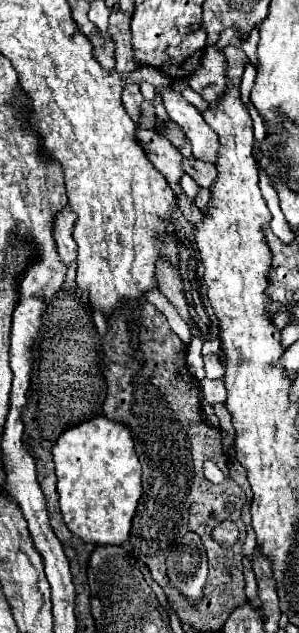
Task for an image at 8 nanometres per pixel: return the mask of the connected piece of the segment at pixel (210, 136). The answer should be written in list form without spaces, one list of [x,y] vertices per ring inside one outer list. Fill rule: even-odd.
[[[169,87],[157,89],[157,95],[163,99],[163,105],[169,113],[169,117],[183,129],[183,133],[189,137],[193,145],[193,155],[203,161],[215,163],[217,159],[217,145],[219,139],[215,131],[203,121],[201,113],[183,99],[181,93],[171,91]]]

